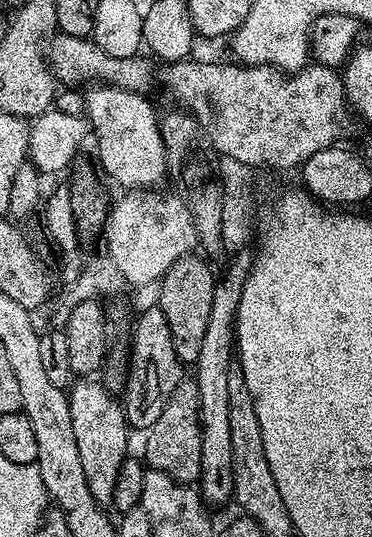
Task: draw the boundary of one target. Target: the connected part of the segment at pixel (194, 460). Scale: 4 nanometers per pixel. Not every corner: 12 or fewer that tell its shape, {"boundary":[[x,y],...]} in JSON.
{"boundary":[[198,383],[174,387],[147,429],[143,460],[181,485],[199,482]]}

